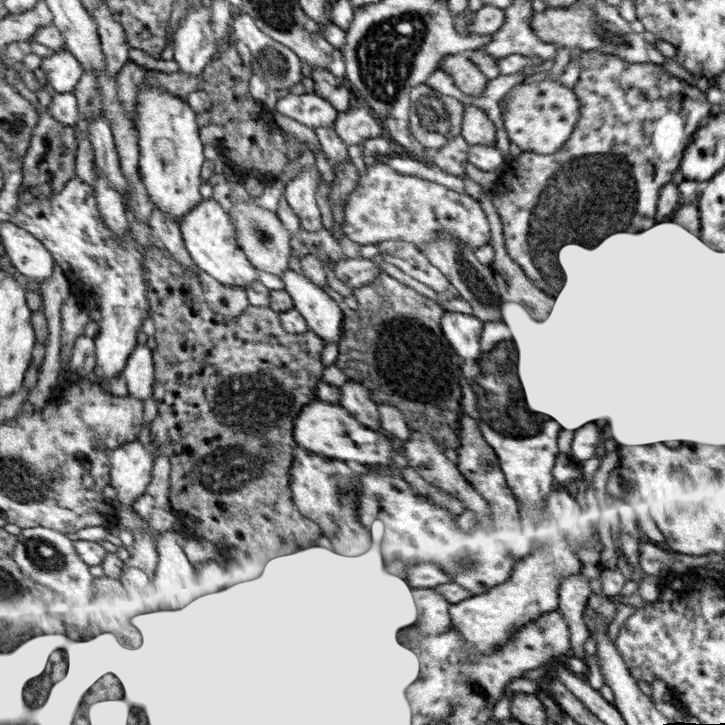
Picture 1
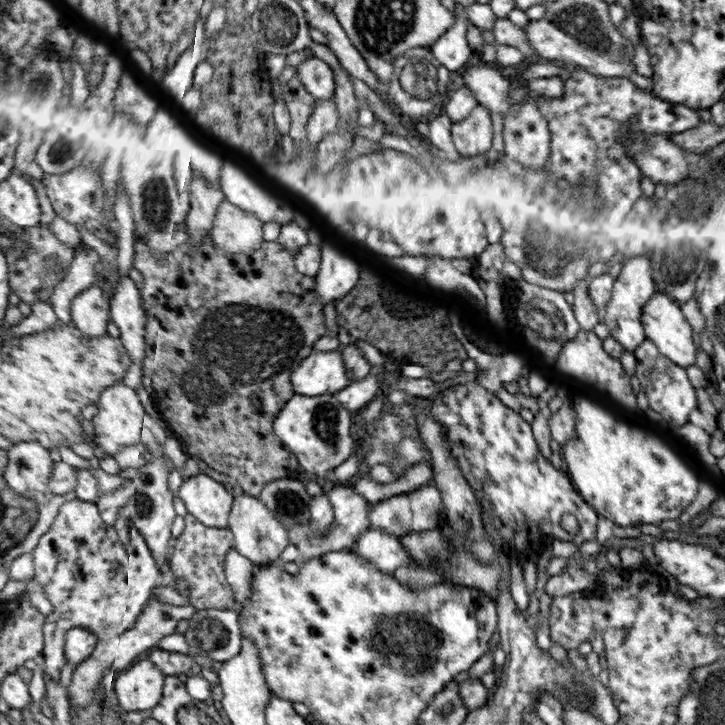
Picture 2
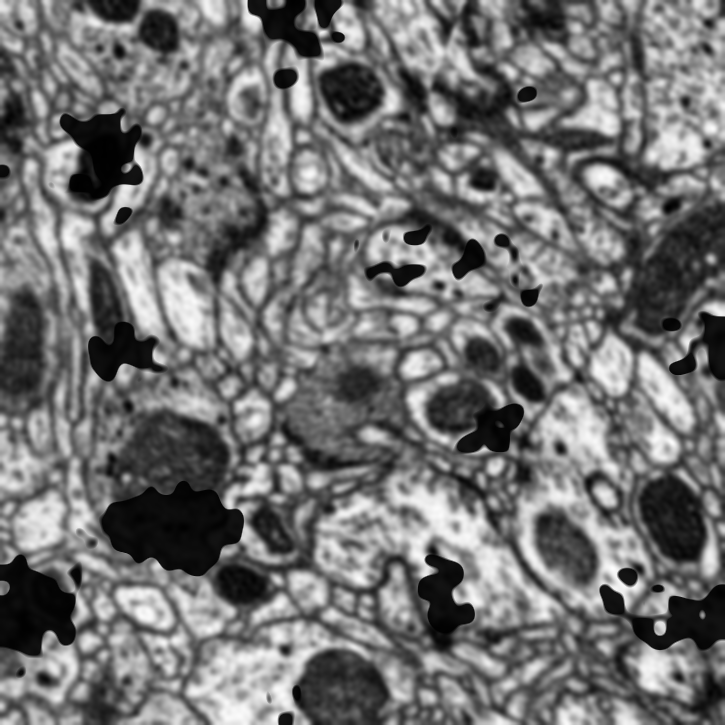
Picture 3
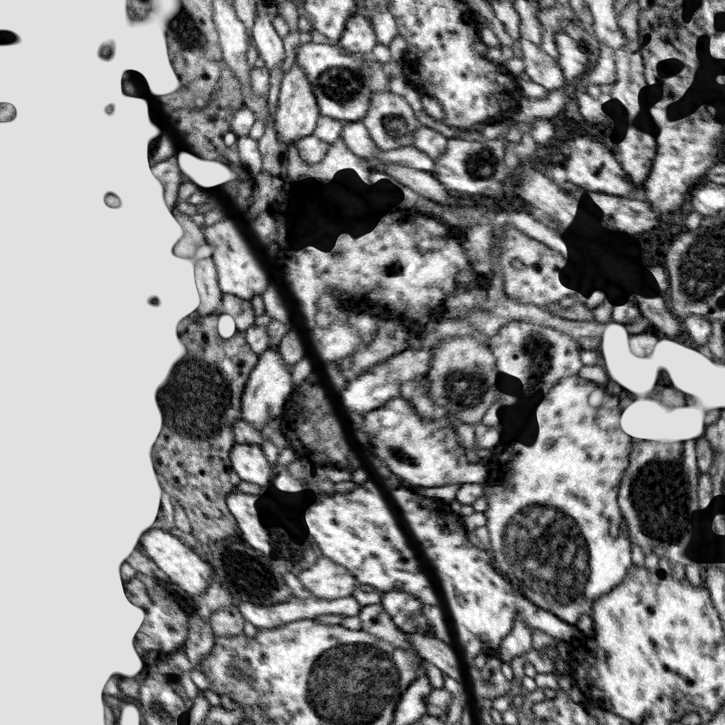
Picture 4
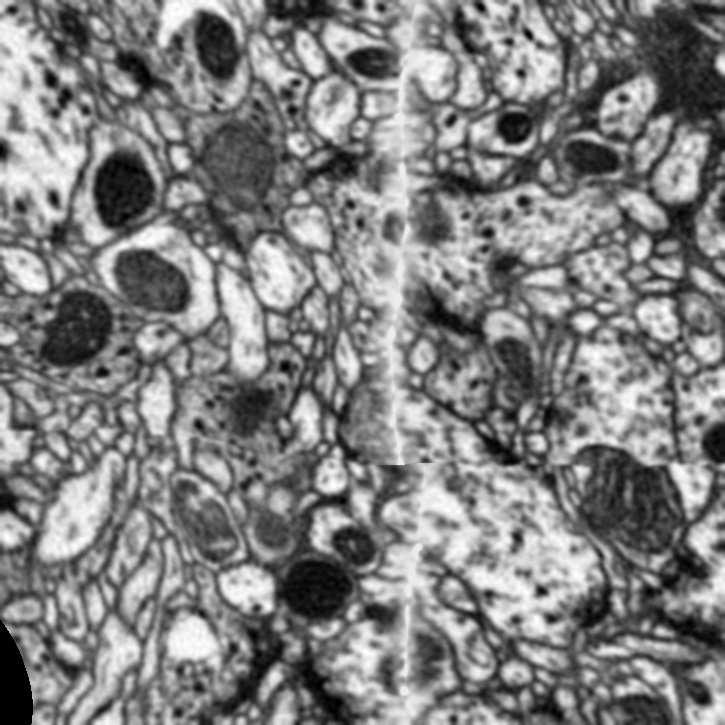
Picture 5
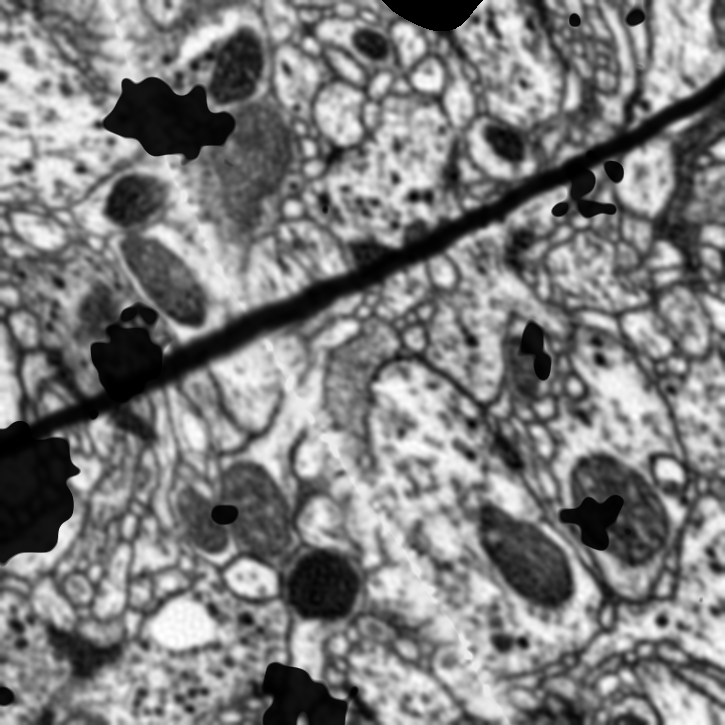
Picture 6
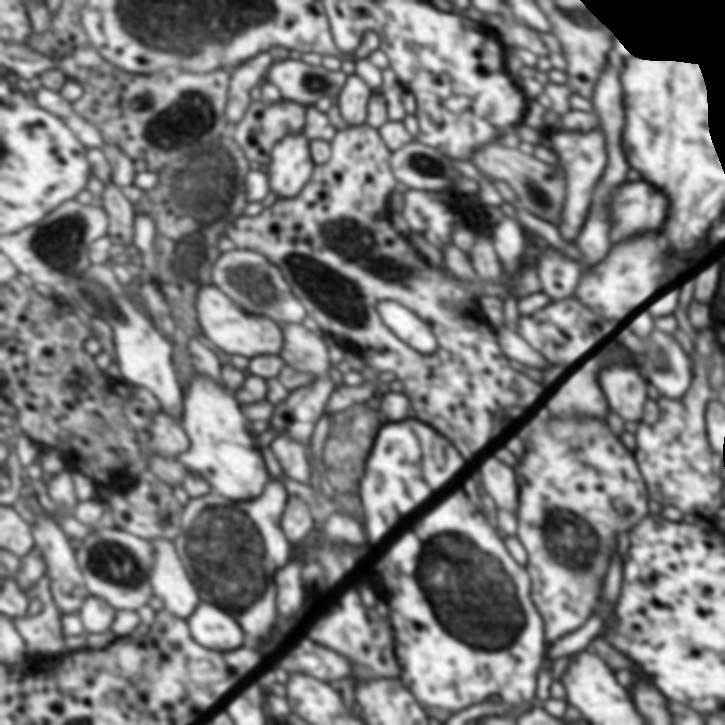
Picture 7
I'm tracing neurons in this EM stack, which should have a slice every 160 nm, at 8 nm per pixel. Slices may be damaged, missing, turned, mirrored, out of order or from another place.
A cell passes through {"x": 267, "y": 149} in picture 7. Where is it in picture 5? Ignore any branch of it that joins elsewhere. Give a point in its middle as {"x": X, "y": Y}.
{"x": 290, "y": 86}

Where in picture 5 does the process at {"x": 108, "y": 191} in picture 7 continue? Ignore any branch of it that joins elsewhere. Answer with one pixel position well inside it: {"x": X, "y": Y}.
{"x": 133, "y": 114}

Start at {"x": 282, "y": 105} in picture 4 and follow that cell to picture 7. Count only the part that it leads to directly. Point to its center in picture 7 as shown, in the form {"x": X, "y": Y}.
{"x": 291, "y": 168}

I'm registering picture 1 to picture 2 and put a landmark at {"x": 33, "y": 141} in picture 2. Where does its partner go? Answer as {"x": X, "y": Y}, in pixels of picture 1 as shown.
{"x": 13, "y": 189}

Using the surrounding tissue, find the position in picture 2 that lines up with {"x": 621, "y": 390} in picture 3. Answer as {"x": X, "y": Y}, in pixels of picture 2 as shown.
{"x": 635, "y": 338}

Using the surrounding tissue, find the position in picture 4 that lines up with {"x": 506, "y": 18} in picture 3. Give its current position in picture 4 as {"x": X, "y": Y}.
{"x": 509, "y": 17}

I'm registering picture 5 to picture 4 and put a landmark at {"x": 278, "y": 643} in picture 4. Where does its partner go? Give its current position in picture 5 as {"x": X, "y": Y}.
{"x": 332, "y": 639}

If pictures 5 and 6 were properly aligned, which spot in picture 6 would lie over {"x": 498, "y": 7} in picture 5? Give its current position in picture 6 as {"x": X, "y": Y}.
{"x": 490, "y": 15}

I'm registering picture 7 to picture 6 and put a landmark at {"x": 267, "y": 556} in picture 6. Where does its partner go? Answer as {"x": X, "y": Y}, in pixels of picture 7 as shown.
{"x": 231, "y": 602}

